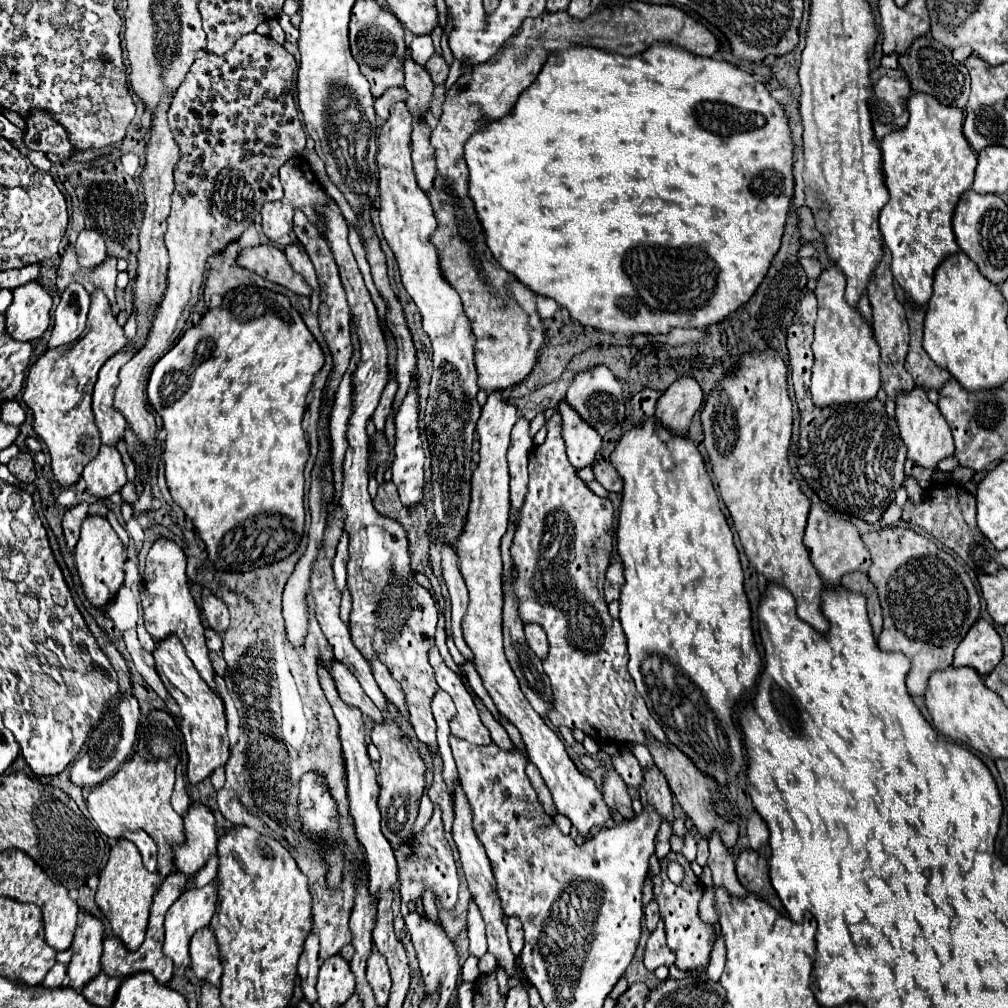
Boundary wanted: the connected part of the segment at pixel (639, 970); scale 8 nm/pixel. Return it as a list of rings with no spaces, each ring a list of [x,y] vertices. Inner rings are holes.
[[[643,925],[639,946],[637,948],[637,952],[635,952],[635,958],[633,958],[631,964],[629,964],[629,968],[627,968],[627,972],[625,972],[625,980],[627,980],[629,984],[645,982],[645,984],[653,990],[653,988],[657,986],[657,982],[659,982],[659,980],[655,978],[655,974],[653,974],[653,972],[647,972],[647,968],[643,966],[644,951],[649,937],[650,932],[646,929],[646,926]]]

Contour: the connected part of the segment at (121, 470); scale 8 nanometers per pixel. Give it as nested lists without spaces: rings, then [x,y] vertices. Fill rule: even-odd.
[[[103,444],[99,454],[85,466],[83,480],[87,484],[87,492],[99,498],[107,498],[119,492],[127,482],[125,464],[119,450]]]

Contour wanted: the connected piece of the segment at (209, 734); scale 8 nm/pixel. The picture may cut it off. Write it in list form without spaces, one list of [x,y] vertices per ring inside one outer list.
[[[167,636],[165,640],[161,640],[153,650],[153,656],[155,656],[157,674],[161,676],[165,688],[181,708],[181,732],[189,756],[187,778],[191,784],[197,784],[203,778],[207,778],[215,768],[223,766],[229,758],[223,700],[219,696],[213,696],[213,692],[209,692],[209,686],[205,684],[205,680],[199,678],[199,672],[197,668],[193,668],[193,662],[187,658],[181,640],[177,640],[175,636]]]

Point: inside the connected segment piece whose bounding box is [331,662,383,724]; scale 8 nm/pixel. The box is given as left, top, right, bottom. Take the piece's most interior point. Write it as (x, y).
(350, 690)

